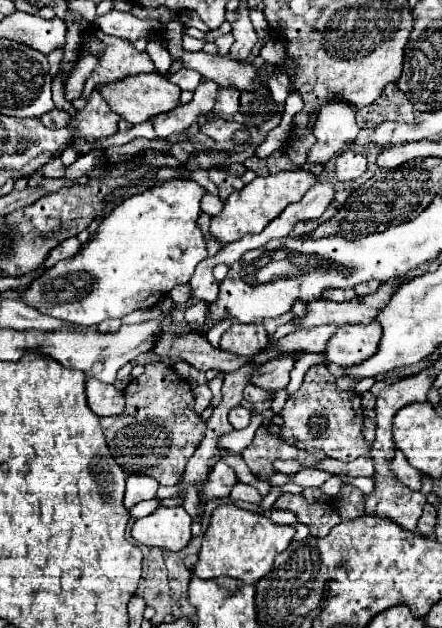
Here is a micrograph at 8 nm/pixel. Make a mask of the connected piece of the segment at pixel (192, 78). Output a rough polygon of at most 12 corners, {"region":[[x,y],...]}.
{"region":[[181,68],[169,76],[169,82],[181,90],[193,92],[201,82],[201,74]]}

